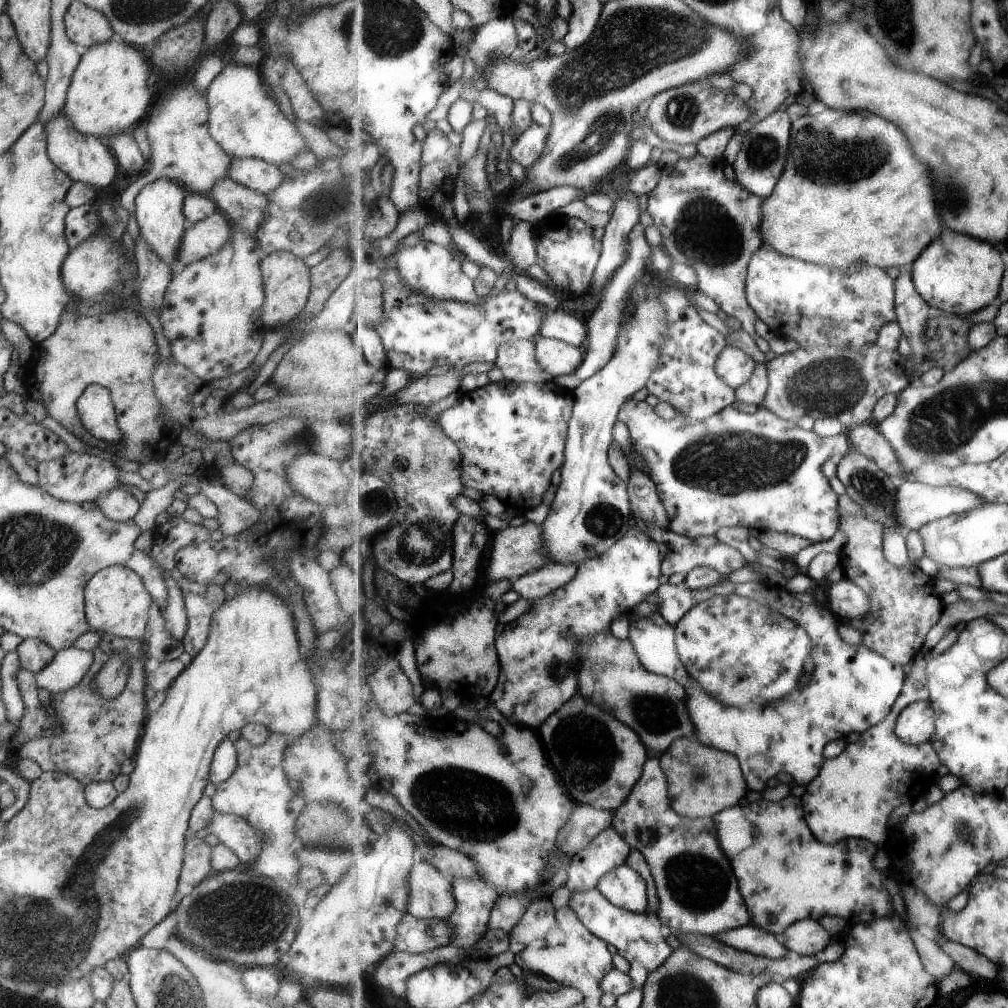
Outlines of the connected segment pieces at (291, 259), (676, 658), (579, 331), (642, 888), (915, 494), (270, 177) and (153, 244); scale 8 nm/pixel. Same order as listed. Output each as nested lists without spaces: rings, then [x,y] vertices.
[[[282,250],[263,255],[260,261],[260,270],[265,290],[265,303],[261,319],[268,330],[277,330],[295,320],[302,312],[302,308],[306,306],[311,290],[310,268],[302,258]]]
[[[660,610],[640,618],[631,623],[631,636],[634,646],[647,669],[659,675],[666,675],[674,680],[681,681],[683,685],[691,682],[692,676],[686,668],[685,661],[681,658],[678,650],[678,638],[676,625],[670,624],[669,620]]]
[[[565,309],[552,312],[544,320],[541,330],[541,336],[554,337],[578,346],[587,346],[589,334],[590,329],[586,326],[586,322],[578,320],[578,316],[570,314],[570,311]]]
[[[622,864],[606,876],[602,876],[599,888],[619,908],[650,914],[648,882],[630,864]]]
[[[911,479],[907,480],[901,486],[900,490],[898,490],[896,510],[898,510],[900,524],[914,531],[921,529],[925,524],[946,518],[954,513],[982,508],[982,506],[986,506],[986,503],[986,498],[982,498],[980,494],[970,492],[970,490],[966,490],[965,488],[955,486],[936,487]]]
[[[232,158],[228,176],[246,188],[265,195],[278,188],[284,178],[276,165],[260,158]]]
[[[160,178],[146,184],[135,198],[135,217],[140,234],[152,252],[158,254],[172,269],[178,260],[178,248],[182,244],[182,234],[189,228],[187,218],[183,213],[183,204],[188,190],[181,184],[169,178]]]

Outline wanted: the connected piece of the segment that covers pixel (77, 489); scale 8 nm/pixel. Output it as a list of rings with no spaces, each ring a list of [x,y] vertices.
[[[70,453],[64,458],[39,462],[36,468],[37,484],[39,484],[50,496],[62,501],[74,503],[96,502],[102,494],[114,490],[120,484],[119,462],[112,463],[106,458],[88,453]]]

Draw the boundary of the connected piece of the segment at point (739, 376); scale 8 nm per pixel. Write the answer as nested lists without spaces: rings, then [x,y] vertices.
[[[729,345],[718,359],[717,371],[729,385],[737,389],[752,380],[757,366],[757,360],[750,353]]]

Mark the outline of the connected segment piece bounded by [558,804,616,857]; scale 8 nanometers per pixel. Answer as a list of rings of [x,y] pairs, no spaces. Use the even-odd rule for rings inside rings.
[[[580,804],[570,822],[558,836],[558,846],[575,857],[584,850],[601,832],[613,827],[615,811],[594,808],[589,804]]]

